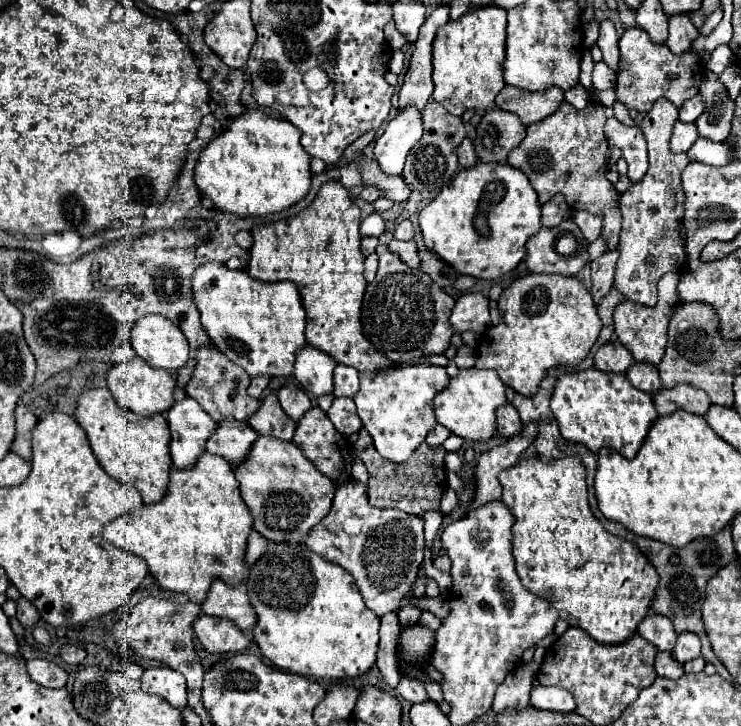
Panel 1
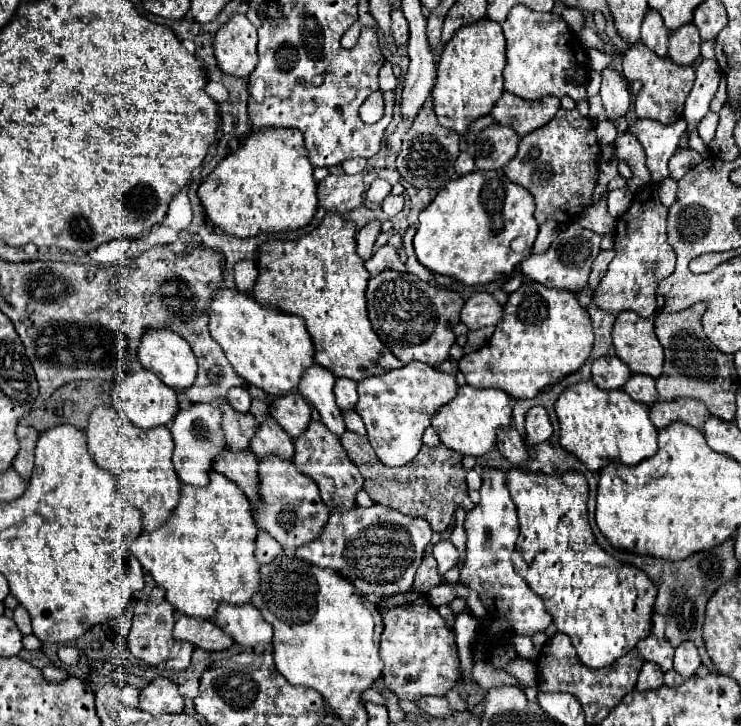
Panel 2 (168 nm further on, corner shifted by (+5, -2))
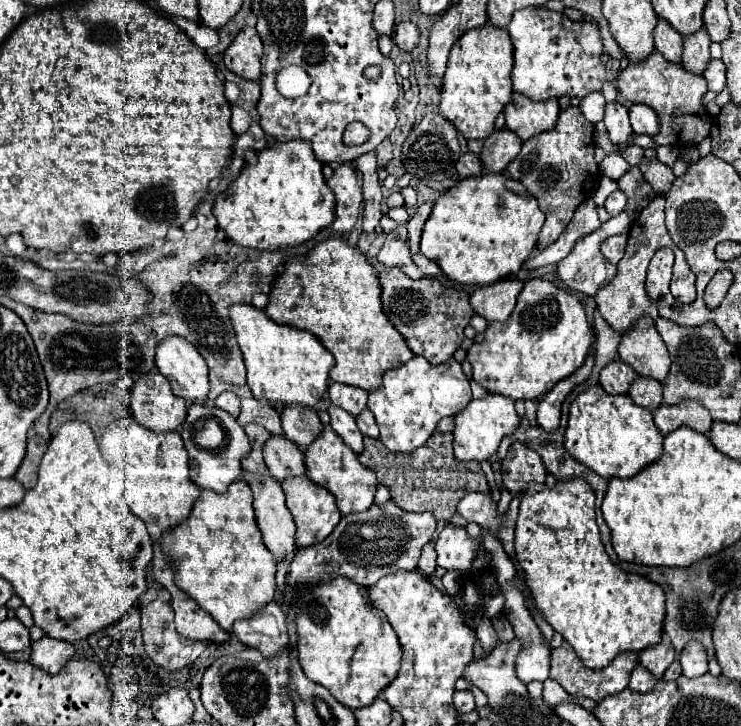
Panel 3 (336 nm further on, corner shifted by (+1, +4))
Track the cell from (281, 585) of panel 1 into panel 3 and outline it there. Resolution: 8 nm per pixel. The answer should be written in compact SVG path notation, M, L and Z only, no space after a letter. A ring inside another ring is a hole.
M347 577L301 585L293 595L289 585L285 595L275 595L283 607L295 613L297 657L309 681L323 685L349 709L361 709L373 703L377 693L393 681L399 671L401 647L385 615L371 607L365 591Z

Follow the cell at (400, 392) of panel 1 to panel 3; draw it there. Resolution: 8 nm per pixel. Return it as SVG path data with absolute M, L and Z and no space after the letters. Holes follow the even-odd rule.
M413 357L397 369L389 369L381 377L381 385L369 393L367 407L379 425L379 441L395 453L411 453L421 447L435 431L439 419L455 415L471 399L469 379L461 365L449 359L441 365L429 365L425 357Z

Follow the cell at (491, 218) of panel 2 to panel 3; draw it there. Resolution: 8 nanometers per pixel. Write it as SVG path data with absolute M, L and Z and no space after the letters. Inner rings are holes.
M483 173L477 177L467 177L447 189L433 205L433 211L423 227L421 253L435 261L441 271L459 285L491 285L521 269L539 241L539 229L543 221L545 217L537 199L521 185L521 181L515 181L505 173Z

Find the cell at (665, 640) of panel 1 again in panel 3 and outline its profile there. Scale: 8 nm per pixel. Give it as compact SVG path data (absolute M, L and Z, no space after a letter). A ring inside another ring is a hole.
M657 643L653 647L647 647L639 653L639 661L641 665L645 665L655 677L663 677L663 671L675 661L675 649L671 645L665 643Z

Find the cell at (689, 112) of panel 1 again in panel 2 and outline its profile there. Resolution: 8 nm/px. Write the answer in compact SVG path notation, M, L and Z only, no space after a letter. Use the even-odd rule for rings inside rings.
M703 59L695 67L695 73L697 73L697 79L695 79L695 85L693 85L687 101L685 101L683 119L687 121L687 127L689 127L689 147L695 149L697 153L705 155L707 145L697 135L697 125L703 119L703 115L709 111L709 103L717 91L719 81L721 81L721 69L715 59Z

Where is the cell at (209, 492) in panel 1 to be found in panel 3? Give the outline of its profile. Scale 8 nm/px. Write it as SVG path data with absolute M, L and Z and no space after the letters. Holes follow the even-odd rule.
M235 481L229 485L225 493L213 493L209 489L201 489L201 497L195 501L191 515L181 525L165 531L157 541L157 549L165 553L171 561L171 569L175 573L175 585L197 605L207 611L225 631L231 631L233 621L251 617L263 605L273 601L275 595L275 559L263 543L261 531L255 521L253 511L253 493L245 481Z

